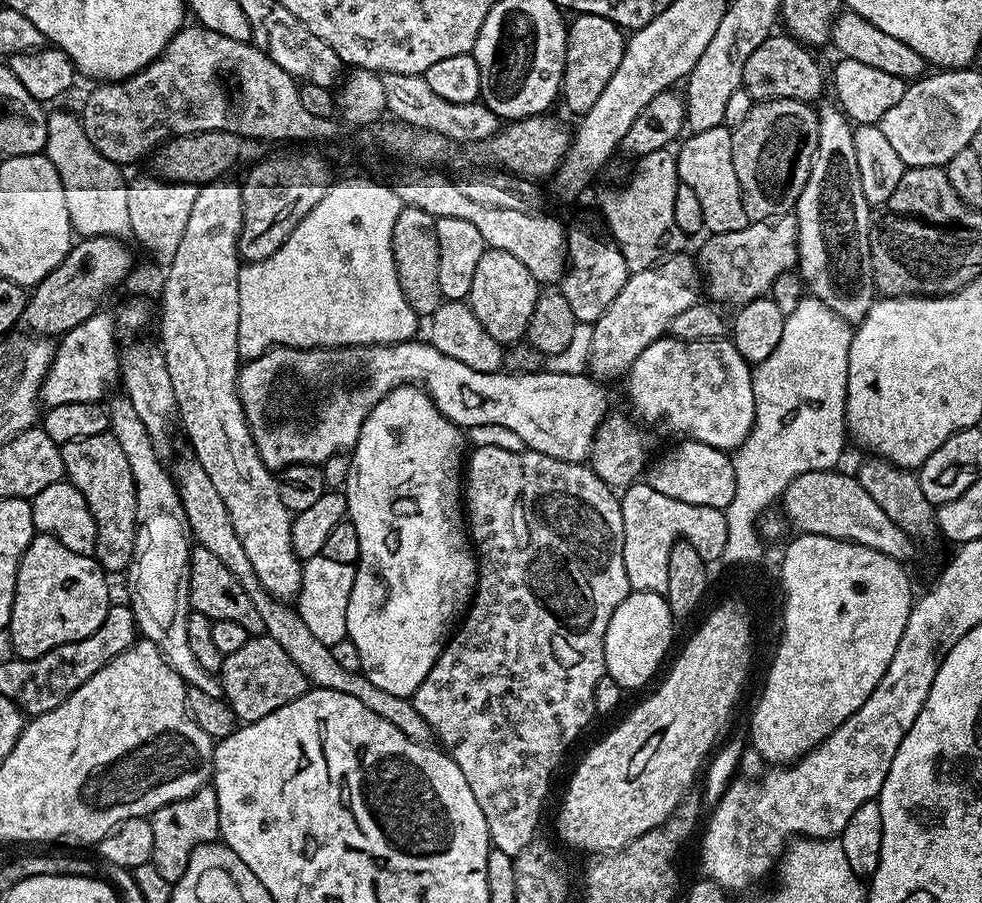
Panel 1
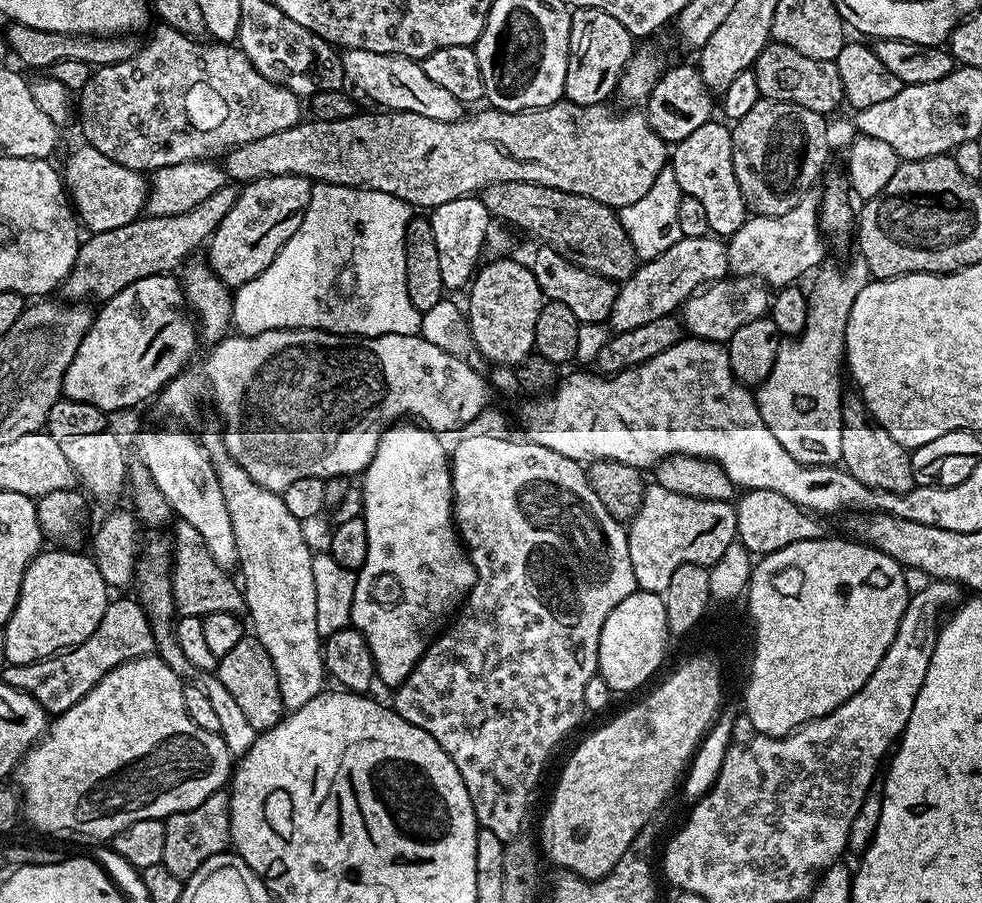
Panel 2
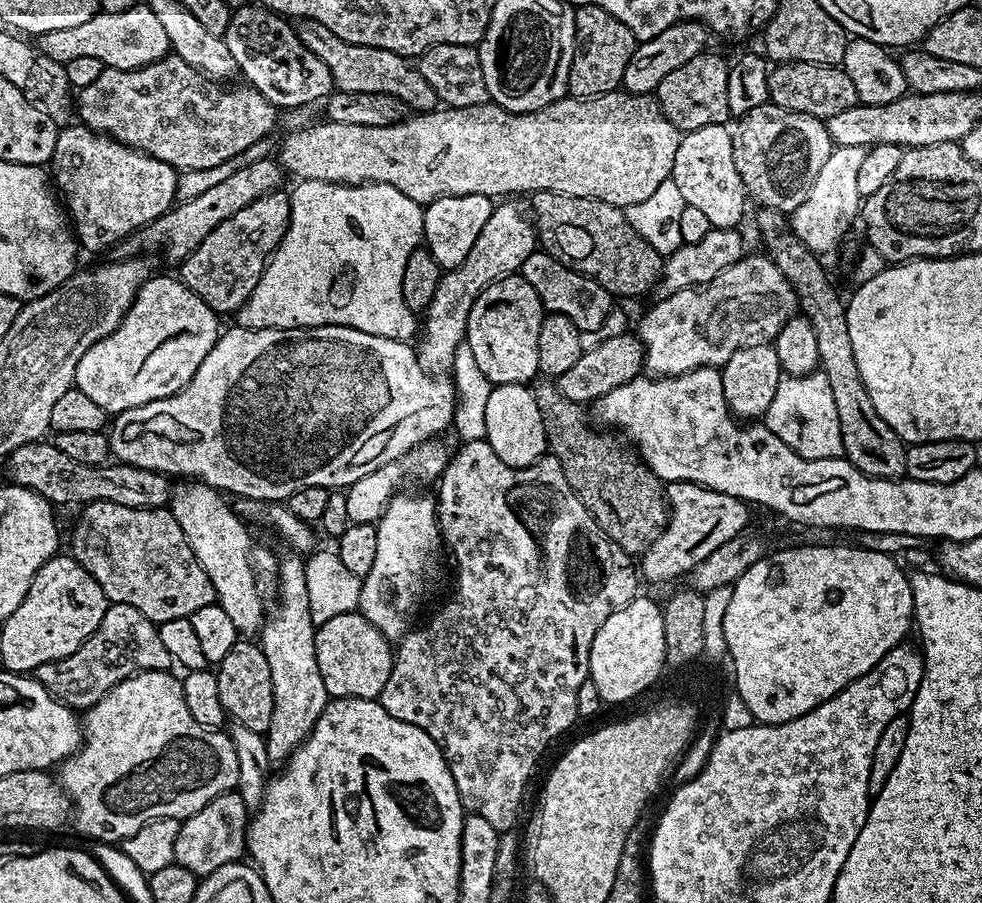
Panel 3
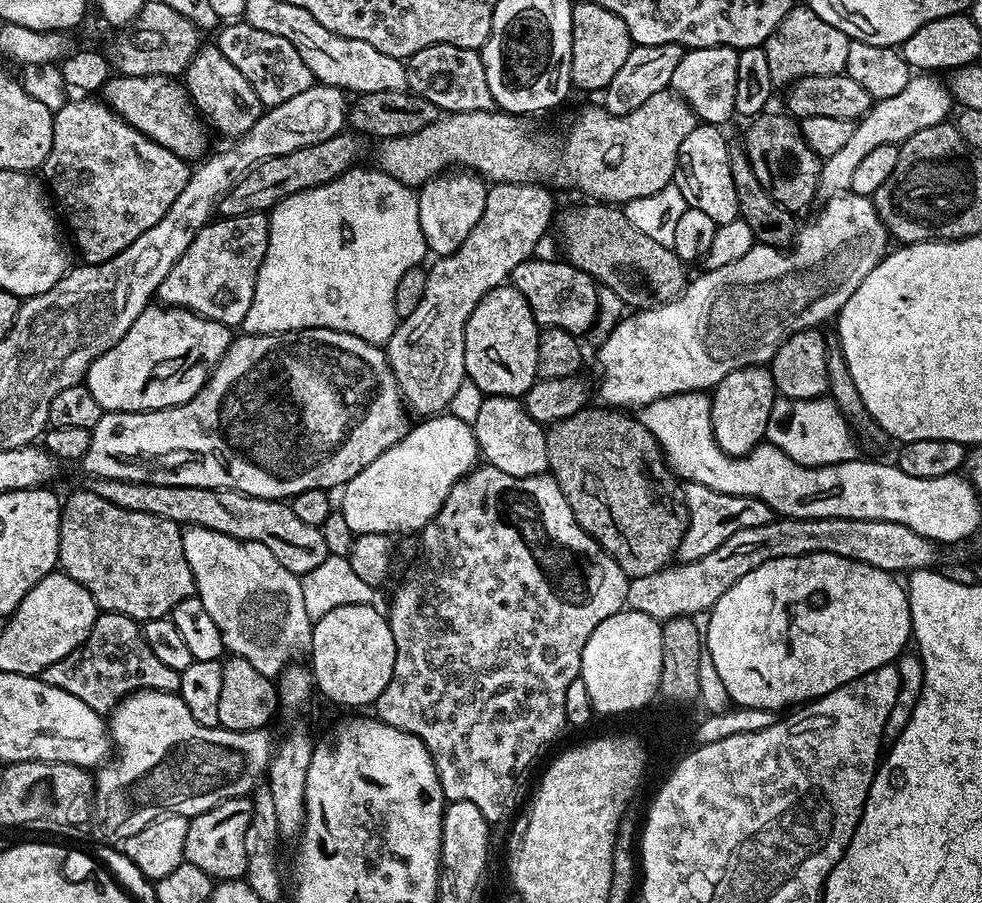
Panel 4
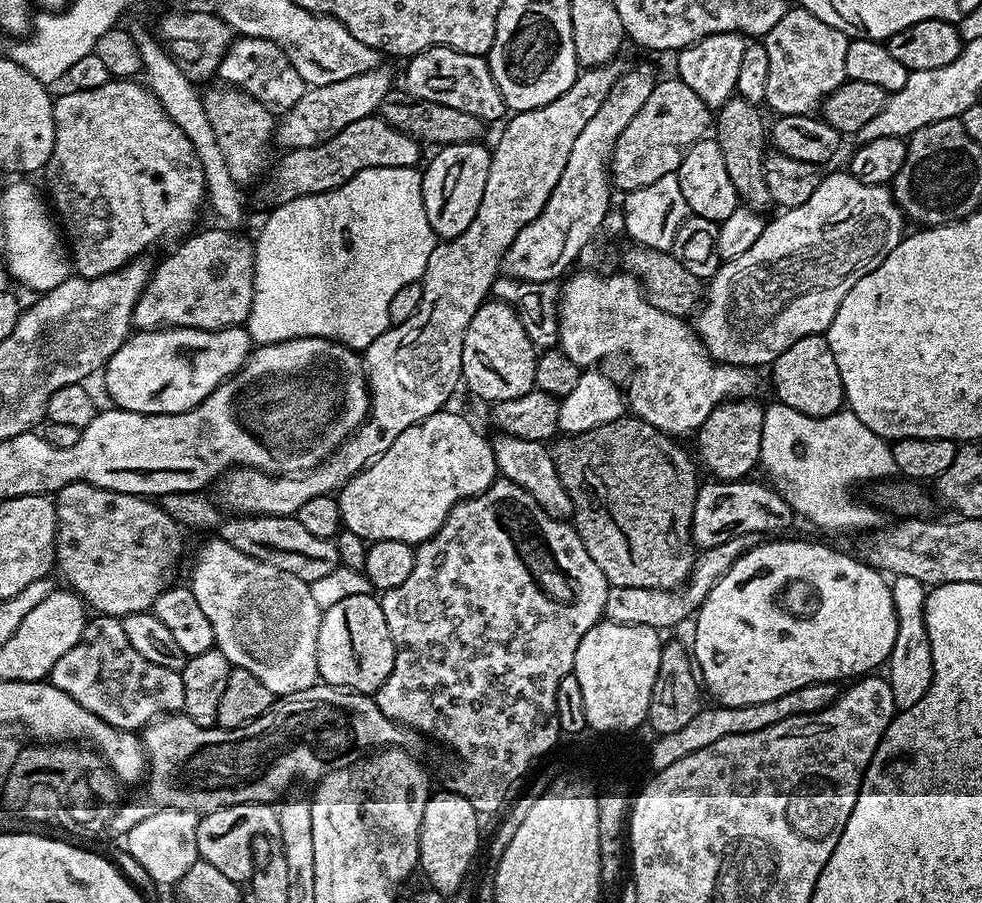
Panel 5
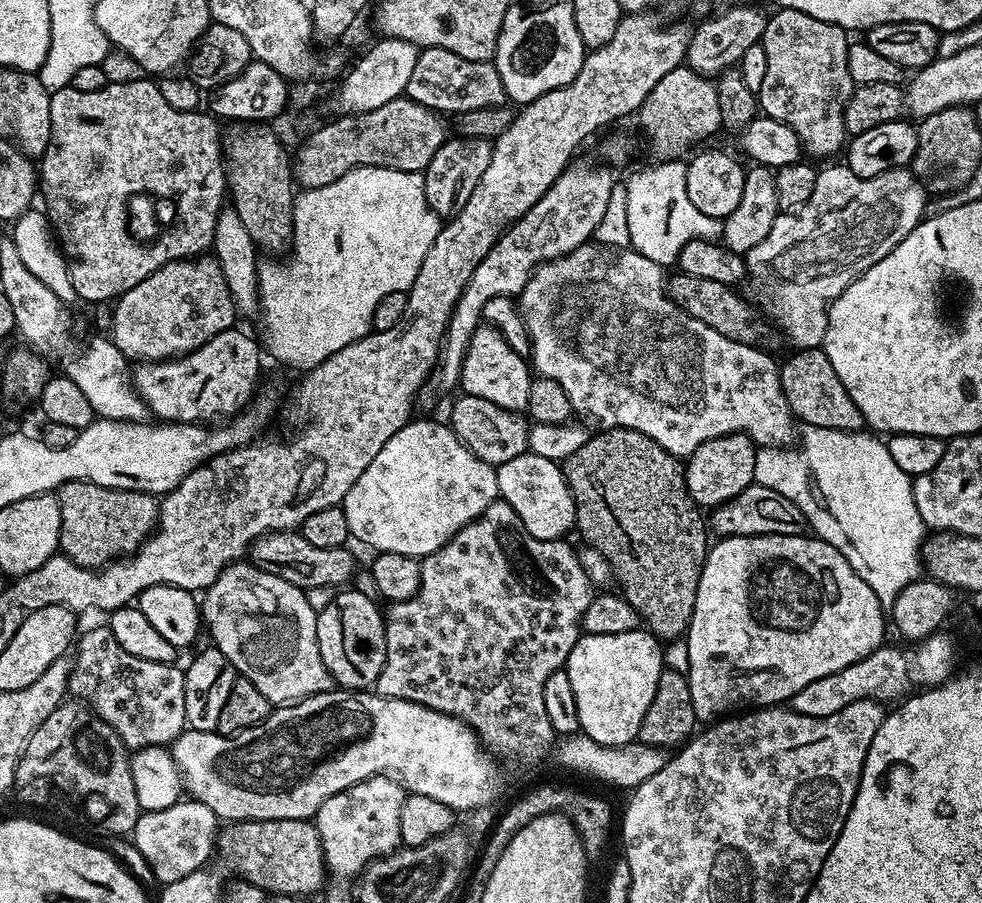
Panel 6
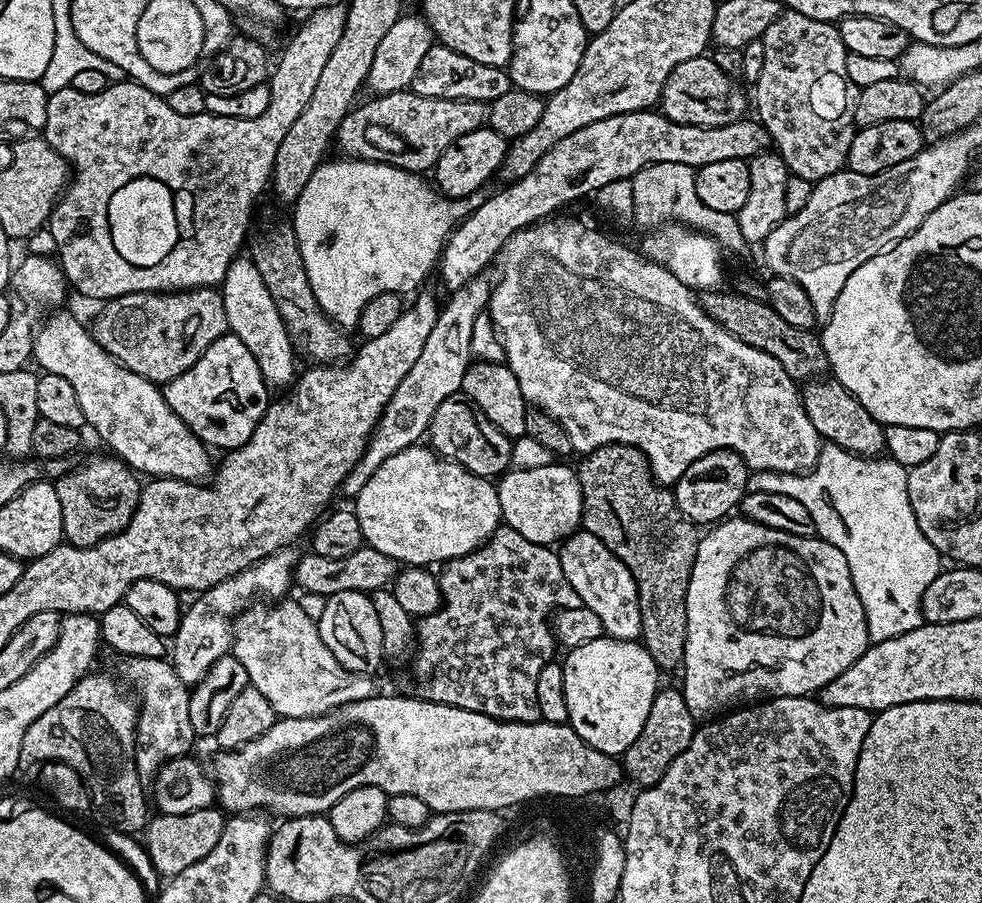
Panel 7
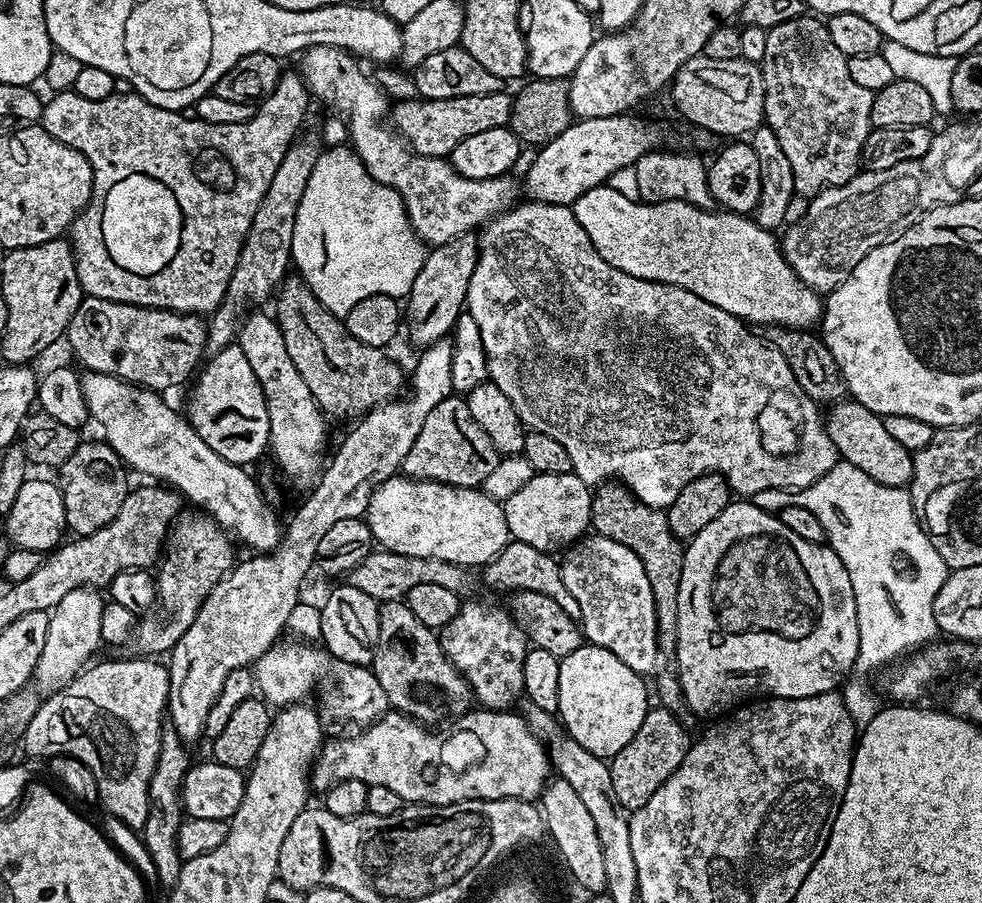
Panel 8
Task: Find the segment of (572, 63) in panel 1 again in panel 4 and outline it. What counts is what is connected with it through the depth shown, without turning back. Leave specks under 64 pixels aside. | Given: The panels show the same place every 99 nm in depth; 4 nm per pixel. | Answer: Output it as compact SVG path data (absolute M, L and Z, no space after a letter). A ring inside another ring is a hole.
M595 2L588 4L573 3L572 6L572 82L578 89L584 92L603 93L604 88L610 82L610 78L614 78L614 74L618 74L619 68L626 63L626 58L630 58L630 50L634 47L632 35L626 26L626 22L622 18L618 18L618 14L614 14L610 10L606 10L602 6L598 6Z

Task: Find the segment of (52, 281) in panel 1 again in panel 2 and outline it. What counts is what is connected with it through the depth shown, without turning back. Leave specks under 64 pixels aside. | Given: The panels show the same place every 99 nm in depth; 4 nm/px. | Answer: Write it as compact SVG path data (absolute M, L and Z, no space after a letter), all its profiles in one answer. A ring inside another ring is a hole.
M228 182L186 213L172 217L144 214L126 226L118 226L118 230L91 233L81 243L78 258L74 258L74 266L62 285L63 299L68 302L103 302L118 294L118 290L126 290L130 282L138 282L138 278L175 273L175 268L179 269L195 248L201 249L212 239L222 218L230 214L230 206L234 206L237 195L237 185Z

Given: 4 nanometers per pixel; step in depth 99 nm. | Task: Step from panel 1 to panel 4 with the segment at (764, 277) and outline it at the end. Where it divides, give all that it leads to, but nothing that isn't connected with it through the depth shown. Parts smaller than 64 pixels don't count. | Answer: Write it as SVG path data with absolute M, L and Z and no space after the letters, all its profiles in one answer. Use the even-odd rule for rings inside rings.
M913 74L899 94L893 94L891 98L885 100L875 101L863 120L856 124L854 134L850 134L842 150L830 154L821 163L819 195L827 198L849 191L854 182L854 170L862 162L862 158L870 154L870 150L883 144L899 146L906 138L918 134L918 130L926 130L926 126L938 126L945 123L953 111L954 101L947 83L940 79L941 77L936 74Z

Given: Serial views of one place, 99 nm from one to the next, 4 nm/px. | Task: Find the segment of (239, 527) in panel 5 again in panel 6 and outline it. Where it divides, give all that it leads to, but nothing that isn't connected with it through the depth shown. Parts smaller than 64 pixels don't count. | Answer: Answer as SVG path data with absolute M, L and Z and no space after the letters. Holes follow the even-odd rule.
M296 530L270 532L267 536L261 536L252 545L250 560L256 567L266 570L270 574L278 574L278 578L286 578L286 582L305 590L312 587L339 589L341 586L347 585L358 571L356 556L350 549L351 547L348 546L343 548L313 546L311 542L306 542L306 538Z

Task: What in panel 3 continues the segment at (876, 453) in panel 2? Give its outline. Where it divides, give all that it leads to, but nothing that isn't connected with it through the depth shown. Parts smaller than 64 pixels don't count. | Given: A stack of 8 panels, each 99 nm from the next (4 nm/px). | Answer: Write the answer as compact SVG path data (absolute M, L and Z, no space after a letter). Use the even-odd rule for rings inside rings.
M757 207L755 211L756 228L764 239L763 251L792 284L792 289L796 291L799 311L807 316L810 326L814 326L820 359L818 368L826 374L826 382L830 382L830 395L834 398L835 408L838 409L843 455L855 468L862 470L862 474L877 476L883 480L901 479L906 473L908 448L900 436L894 434L890 426L886 426L882 414L874 410L874 402L870 402L866 382L862 382L862 374L858 374L858 361L854 358L854 345L850 342L845 301L840 301L839 294L832 289L832 284L820 265L821 257L811 252L792 232L789 217L778 209Z

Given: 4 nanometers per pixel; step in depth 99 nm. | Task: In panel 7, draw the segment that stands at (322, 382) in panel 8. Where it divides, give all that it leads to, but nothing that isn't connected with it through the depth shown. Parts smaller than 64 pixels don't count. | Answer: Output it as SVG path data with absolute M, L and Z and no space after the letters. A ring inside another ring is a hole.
M291 219L276 220L268 224L260 233L250 240L252 252L250 259L258 266L258 274L266 282L266 290L270 290L270 298L274 298L274 306L278 306L278 314L282 314L282 322L290 334L297 353L309 356L309 361L320 364L336 364L344 362L353 355L354 343L347 331L335 324L318 306L318 298L314 298L314 290L310 286L310 278L306 274L306 262L302 262L302 250L298 246L296 230Z

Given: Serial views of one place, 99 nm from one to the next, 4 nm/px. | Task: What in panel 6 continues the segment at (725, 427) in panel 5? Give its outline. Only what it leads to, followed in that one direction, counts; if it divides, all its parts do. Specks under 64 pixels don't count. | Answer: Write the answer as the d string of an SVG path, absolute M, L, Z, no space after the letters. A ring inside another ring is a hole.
M732 432L728 436L719 436L710 442L702 442L698 450L687 457L683 469L685 484L689 496L701 510L717 508L730 498L742 494L754 482L754 462L758 445L745 432Z

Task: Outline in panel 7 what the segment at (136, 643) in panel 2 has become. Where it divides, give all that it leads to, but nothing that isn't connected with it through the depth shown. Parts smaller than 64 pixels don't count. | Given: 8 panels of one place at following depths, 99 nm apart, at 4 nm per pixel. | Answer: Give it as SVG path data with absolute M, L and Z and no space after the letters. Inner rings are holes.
M129 656L119 662L119 679L144 699L136 718L136 769L141 778L152 778L166 761L189 755L192 743L197 743L194 726L190 726L190 690L167 659Z

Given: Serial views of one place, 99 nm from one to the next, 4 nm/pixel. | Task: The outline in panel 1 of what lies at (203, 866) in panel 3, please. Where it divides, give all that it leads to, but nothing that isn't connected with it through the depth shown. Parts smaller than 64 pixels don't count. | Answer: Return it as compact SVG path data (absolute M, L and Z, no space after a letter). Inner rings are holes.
M205 786L190 794L190 798L182 798L178 802L170 802L162 806L151 817L154 826L154 854L152 864L166 877L166 882L176 884L186 874L186 866L190 862L190 854L203 844L211 844L220 835L218 822L218 794L211 786Z

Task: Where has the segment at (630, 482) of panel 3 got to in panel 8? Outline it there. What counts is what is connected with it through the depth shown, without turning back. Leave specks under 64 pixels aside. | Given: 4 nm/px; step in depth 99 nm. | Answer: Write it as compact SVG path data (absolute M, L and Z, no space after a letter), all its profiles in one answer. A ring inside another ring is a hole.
M605 481L595 489L591 506L591 529L630 548L642 560L650 580L657 612L659 660L654 671L653 680L655 680L652 681L654 698L659 707L670 710L675 716L689 717L691 712L681 688L677 666L678 588L681 586L684 565L683 543L670 530L665 511L646 506L627 487L617 481Z

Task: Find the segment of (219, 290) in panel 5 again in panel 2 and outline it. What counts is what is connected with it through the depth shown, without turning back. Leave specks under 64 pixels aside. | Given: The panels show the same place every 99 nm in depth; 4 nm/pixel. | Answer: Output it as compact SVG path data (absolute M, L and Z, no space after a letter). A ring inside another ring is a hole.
M267 176L249 180L239 189L230 214L214 230L206 245L206 263L216 277L230 290L258 278L286 246L290 234L298 230L306 206L312 197L313 181L305 176Z

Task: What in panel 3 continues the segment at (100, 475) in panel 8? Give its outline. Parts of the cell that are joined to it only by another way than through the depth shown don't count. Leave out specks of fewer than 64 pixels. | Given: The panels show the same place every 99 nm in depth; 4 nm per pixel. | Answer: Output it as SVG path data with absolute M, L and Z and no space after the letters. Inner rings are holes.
M94 502L83 505L79 512L80 517L76 520L76 529L72 532L70 555L72 559L80 562L83 568L94 578L94 582L98 582L98 586L102 586L102 594L108 601L113 604L129 604L134 606L134 610L142 610L142 614L146 614L146 618L150 618L152 623L157 626L162 622L170 622L170 618L190 618L193 612L215 603L216 591L213 582L210 581L206 570L202 569L193 548L185 542L182 526L178 526L174 514L168 508L131 508L130 506L118 506L118 502Z

